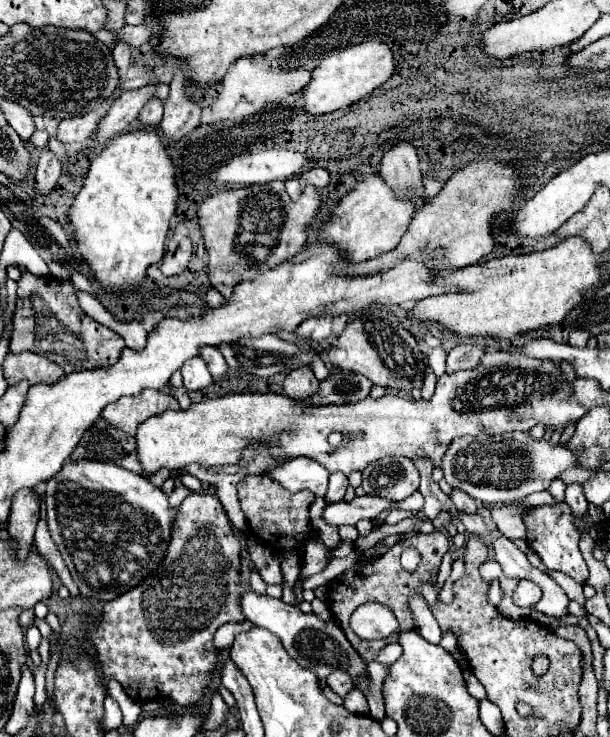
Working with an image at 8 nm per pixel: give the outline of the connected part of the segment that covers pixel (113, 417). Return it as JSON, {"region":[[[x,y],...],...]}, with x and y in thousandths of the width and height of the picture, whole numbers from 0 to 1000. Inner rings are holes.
{"region":[[[233,529],[226,537],[200,537],[197,543],[177,548],[167,559],[167,567],[184,573],[190,581],[223,589],[223,581],[230,573],[243,570],[252,562],[262,562],[269,556],[295,556],[285,537],[269,535],[266,529]]]}

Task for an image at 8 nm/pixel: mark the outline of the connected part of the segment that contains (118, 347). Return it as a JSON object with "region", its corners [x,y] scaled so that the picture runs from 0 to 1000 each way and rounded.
{"region":[[[36,369],[30,380],[30,407],[23,423],[23,450],[20,450],[20,478],[59,478],[79,488],[102,497],[105,507],[148,499],[174,499],[187,494],[203,475],[203,459],[151,434],[128,412],[125,388],[108,380],[82,374],[56,374]]]}

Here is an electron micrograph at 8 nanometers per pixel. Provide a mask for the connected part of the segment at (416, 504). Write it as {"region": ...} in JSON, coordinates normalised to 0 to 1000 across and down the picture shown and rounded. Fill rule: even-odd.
{"region":[[[679,668],[675,673],[669,673],[669,676],[666,676],[666,678],[659,678],[656,684],[649,684],[649,689],[659,689],[659,692],[669,692],[669,695],[682,697],[682,695],[689,695],[692,684],[695,684],[692,670],[689,670],[689,668]]]}

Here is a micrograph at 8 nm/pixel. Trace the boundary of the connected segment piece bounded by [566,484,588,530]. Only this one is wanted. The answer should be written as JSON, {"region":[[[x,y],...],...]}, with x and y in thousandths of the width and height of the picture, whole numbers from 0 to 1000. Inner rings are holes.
{"region":[[[931,657],[928,659],[928,681],[931,681],[931,687],[938,689],[938,695],[944,700],[944,708],[951,711],[951,719],[957,719],[957,708],[951,703],[964,692],[964,681],[957,676],[957,668],[954,668],[951,657]]]}

